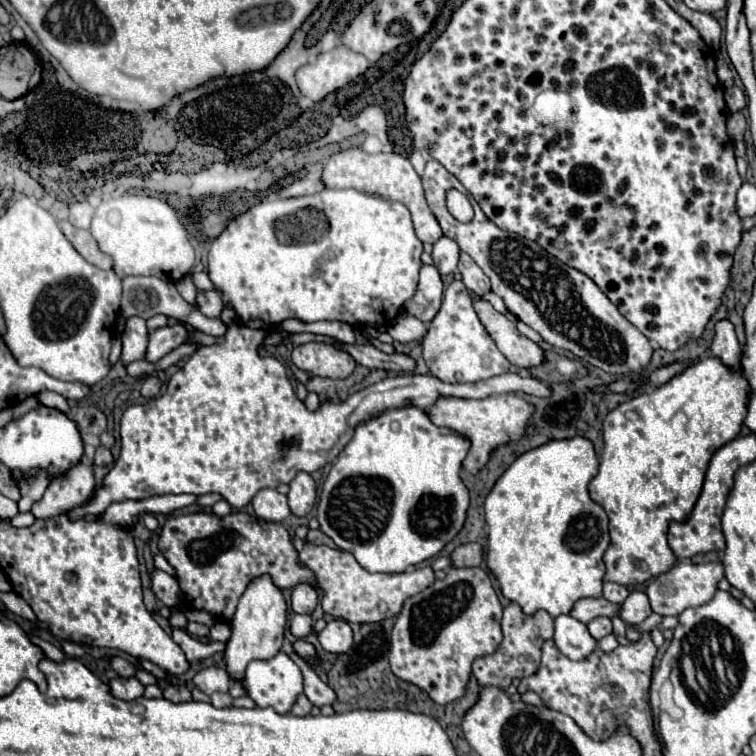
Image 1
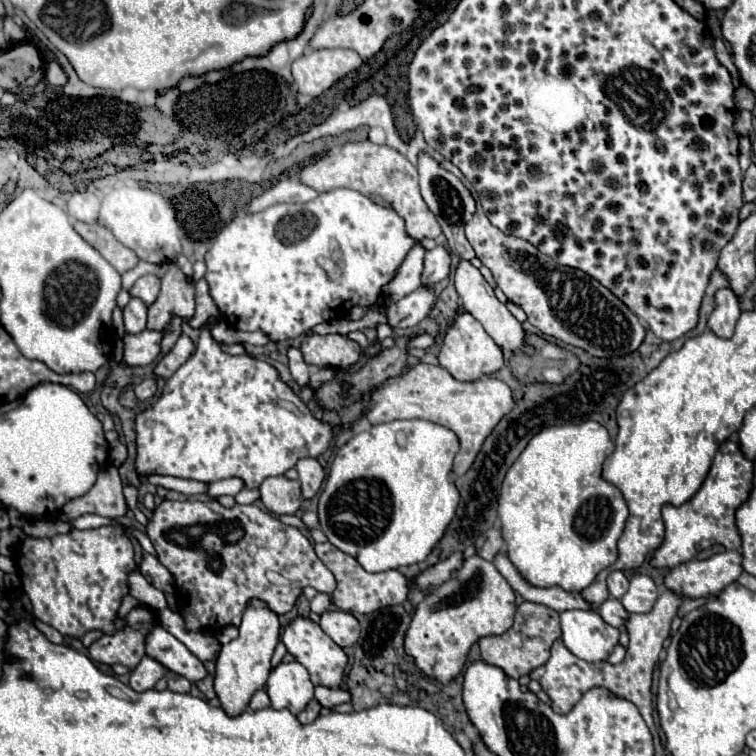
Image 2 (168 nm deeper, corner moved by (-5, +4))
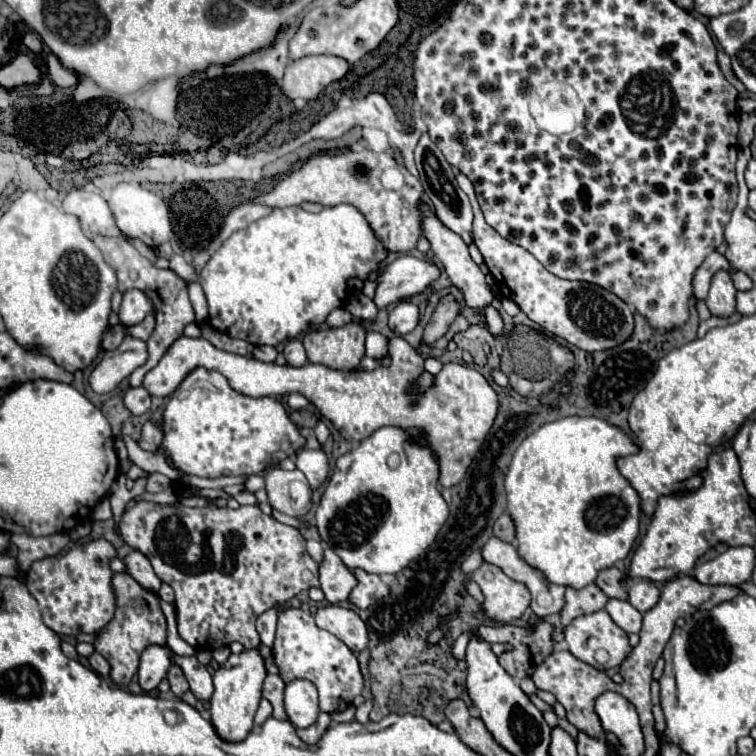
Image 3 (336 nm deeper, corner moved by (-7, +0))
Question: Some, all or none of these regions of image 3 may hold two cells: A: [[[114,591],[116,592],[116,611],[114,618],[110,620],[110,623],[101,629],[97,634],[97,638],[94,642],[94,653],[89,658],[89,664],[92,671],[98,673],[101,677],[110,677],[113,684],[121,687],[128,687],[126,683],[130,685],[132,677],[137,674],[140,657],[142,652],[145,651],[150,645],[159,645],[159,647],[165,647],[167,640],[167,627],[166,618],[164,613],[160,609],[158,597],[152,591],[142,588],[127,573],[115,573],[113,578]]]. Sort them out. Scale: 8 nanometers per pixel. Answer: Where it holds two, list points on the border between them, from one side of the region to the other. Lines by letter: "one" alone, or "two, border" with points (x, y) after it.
A: two, border (95, 651), (109, 664), (109, 675)

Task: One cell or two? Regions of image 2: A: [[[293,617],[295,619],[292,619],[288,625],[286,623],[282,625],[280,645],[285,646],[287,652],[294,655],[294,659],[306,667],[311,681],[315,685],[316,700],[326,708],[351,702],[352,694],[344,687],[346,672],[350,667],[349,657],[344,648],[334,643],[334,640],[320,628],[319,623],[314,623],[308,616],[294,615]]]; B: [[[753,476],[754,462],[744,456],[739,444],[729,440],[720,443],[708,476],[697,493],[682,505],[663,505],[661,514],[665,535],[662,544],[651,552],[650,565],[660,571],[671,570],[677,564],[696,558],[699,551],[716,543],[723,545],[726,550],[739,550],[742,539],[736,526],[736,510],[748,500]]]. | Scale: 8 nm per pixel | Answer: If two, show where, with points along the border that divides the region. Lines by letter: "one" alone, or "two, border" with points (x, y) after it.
A: two, border (315, 686), (329, 687), (343, 687)
B: one

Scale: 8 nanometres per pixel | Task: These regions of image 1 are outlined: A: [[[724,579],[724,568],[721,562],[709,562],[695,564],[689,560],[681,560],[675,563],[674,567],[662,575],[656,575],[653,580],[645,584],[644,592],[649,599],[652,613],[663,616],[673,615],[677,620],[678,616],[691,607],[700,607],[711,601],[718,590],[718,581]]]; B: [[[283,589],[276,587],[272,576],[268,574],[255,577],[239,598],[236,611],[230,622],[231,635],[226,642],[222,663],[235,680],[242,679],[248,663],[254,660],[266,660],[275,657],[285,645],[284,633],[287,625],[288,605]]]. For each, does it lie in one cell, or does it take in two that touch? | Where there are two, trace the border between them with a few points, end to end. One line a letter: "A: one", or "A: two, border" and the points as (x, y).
A: one
B: one

